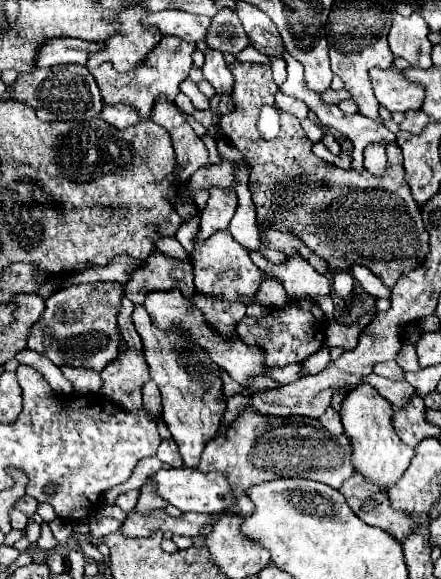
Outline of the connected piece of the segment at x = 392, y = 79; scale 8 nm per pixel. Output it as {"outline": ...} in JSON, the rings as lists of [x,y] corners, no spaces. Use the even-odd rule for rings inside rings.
{"outline":[[[374,68],[370,72],[370,80],[378,102],[390,112],[418,110],[424,102],[424,86],[418,82],[410,82],[396,68]]]}

